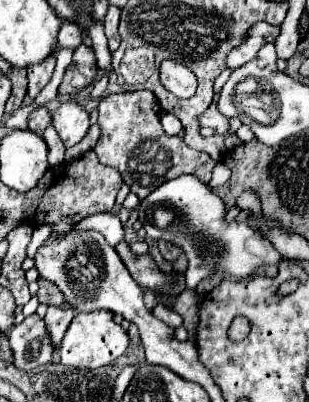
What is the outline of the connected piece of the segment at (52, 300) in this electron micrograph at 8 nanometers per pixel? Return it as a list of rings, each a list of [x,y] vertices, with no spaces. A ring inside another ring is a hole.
[[[38,279],[40,283],[40,291],[38,291],[38,301],[46,303],[46,305],[64,305],[64,295],[60,295],[60,291],[56,291],[56,287],[52,287],[52,283]]]

